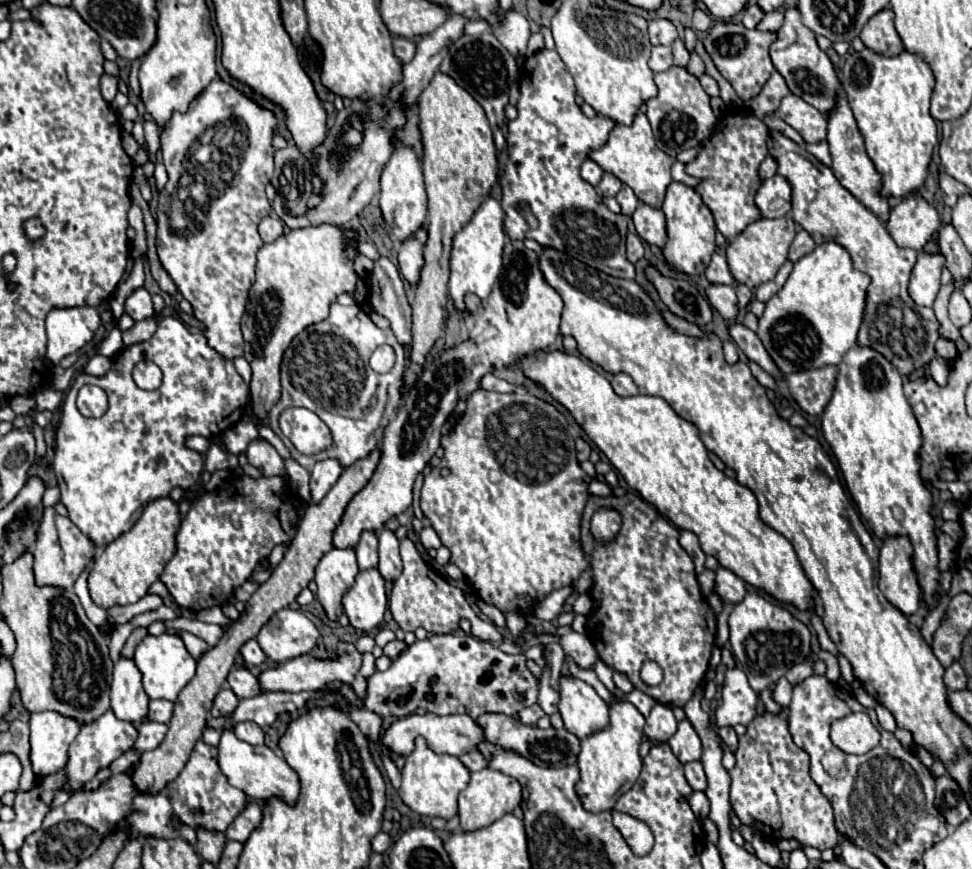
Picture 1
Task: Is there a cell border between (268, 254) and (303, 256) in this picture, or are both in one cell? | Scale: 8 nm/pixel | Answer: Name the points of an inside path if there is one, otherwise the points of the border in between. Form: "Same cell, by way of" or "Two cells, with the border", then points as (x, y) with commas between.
Same cell, by way of (281, 257)

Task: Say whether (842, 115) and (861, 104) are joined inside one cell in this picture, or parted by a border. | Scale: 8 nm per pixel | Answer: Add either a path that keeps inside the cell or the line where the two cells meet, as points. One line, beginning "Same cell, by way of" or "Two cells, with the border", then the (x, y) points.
Two cells, with the border (842, 82), (844, 83), (844, 90), (846, 91), (849, 105), (853, 110), (855, 121), (861, 130), (862, 138), (864, 138), (865, 148)

